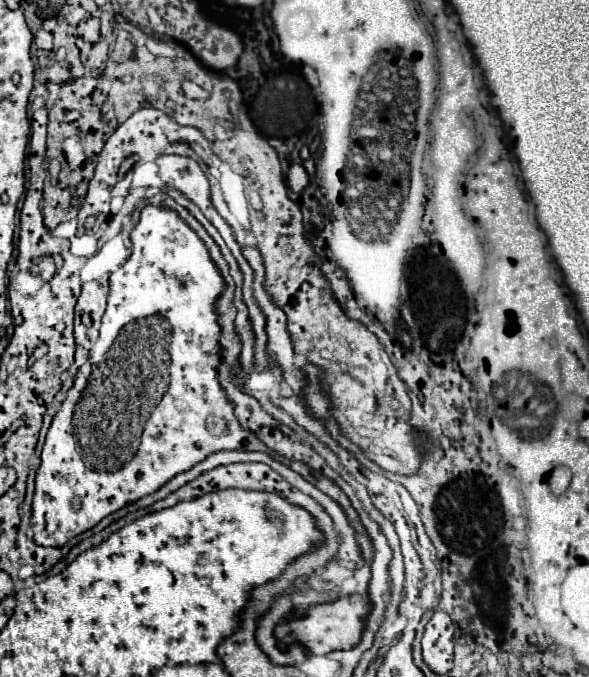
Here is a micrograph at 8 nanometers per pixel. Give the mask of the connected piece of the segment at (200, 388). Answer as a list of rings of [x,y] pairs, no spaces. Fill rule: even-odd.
[[[146,205],[142,209],[140,221],[134,227],[130,239],[132,255],[120,269],[110,275],[110,295],[106,313],[102,317],[100,337],[94,343],[88,361],[78,369],[74,387],[66,393],[66,399],[46,435],[42,465],[36,475],[36,493],[32,501],[32,529],[36,545],[62,547],[68,539],[92,529],[112,511],[118,511],[124,505],[158,491],[176,473],[190,469],[194,463],[222,449],[264,451],[272,455],[272,459],[280,459],[280,463],[292,467],[296,473],[304,475],[304,479],[336,499],[344,507],[352,527],[356,527],[360,521],[358,513],[354,511],[350,499],[340,487],[336,487],[334,483],[324,485],[320,479],[312,477],[314,471],[306,463],[284,459],[278,451],[266,447],[252,431],[244,429],[236,419],[234,403],[226,397],[226,391],[218,381],[218,367],[222,363],[222,327],[218,325],[218,315],[214,313],[218,313],[216,301],[224,293],[226,281],[220,269],[210,259],[210,251],[204,241],[196,235],[192,227],[186,225],[186,221],[176,211],[160,205]],[[132,431],[136,431],[136,447],[140,447],[140,451],[132,451]]]

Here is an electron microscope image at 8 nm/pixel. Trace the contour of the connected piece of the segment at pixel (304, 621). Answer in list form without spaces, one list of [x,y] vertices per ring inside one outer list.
[[[364,565],[360,571],[354,573],[356,581],[358,581],[358,589],[354,595],[346,595],[340,597],[334,603],[324,603],[324,605],[316,605],[308,611],[308,615],[298,617],[286,625],[276,627],[276,637],[280,639],[280,647],[284,649],[288,643],[298,641],[302,643],[312,655],[326,655],[330,651],[344,651],[344,649],[352,649],[360,643],[362,633],[366,629],[366,619],[372,611],[372,601],[368,597],[368,583],[370,583],[370,565]]]

